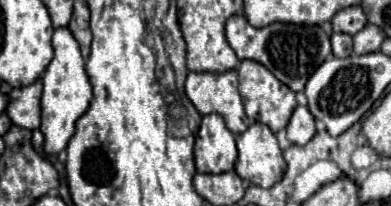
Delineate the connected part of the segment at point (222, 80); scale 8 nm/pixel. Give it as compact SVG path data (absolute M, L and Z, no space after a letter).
M236 70L222 74L190 72L186 78L186 96L202 116L220 114L234 136L242 134L250 126L238 94Z

